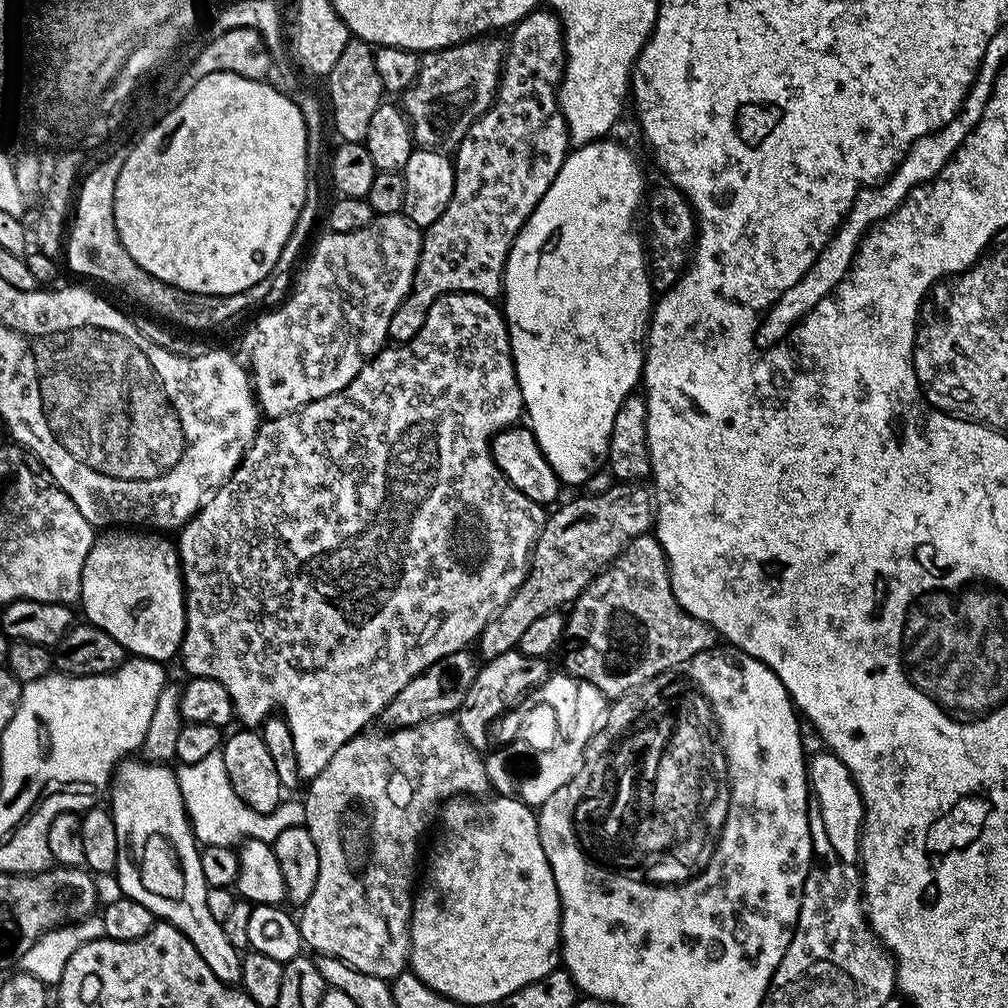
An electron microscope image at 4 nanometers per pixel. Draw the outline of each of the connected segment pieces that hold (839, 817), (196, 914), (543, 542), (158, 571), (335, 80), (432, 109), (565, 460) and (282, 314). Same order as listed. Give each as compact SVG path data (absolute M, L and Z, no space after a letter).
M821 750L811 755L809 765L809 785L811 791L816 794L825 823L826 834L829 835L831 853L838 856L837 861L843 865L855 865L859 859L860 833L863 831L864 801L860 796L856 784L853 782L852 772L832 752Z
M125 758L116 765L116 771L110 781L110 811L112 821L116 827L116 884L123 895L134 902L146 906L153 917L159 918L165 924L173 924L202 954L202 962L214 970L214 978L229 986L240 984L242 978L242 952L232 945L230 938L226 938L221 921L210 914L208 901L209 885L204 877L201 858L201 849L189 824L188 812L184 807L180 793L177 773L168 764L153 764L142 758Z
M616 482L613 485L605 492L580 496L569 504L561 503L555 509L557 512L545 519L536 545L532 548L528 577L512 595L510 602L506 602L500 613L480 631L479 655L484 655L485 661L513 651L519 645L524 631L533 622L538 622L542 614L550 614L571 605L584 593L589 582L608 567L631 540L645 535L653 527L654 493L651 487L644 482Z
M116 526L111 530L104 530L93 539L90 554L86 554L86 562L82 570L82 590L80 591L79 603L84 604L84 612L87 623L95 624L97 628L106 630L110 638L114 638L124 647L125 653L136 658L145 660L159 660L168 662L168 659L175 657L180 651L180 643L184 637L184 578L180 575L180 554L175 543L167 540L167 535L157 534L152 530L129 530L124 526Z
M349 38L346 50L342 50L338 62L334 62L334 70L328 72L326 83L328 83L327 107L330 109L330 124L332 120L343 143L361 143L366 136L367 127L370 126L371 115L374 114L374 110L378 110L378 106L386 96L382 80L378 78L378 70L374 70L373 45L366 40Z
M485 34L479 38L469 38L460 41L459 44L453 44L451 48L437 48L434 52L426 52L420 56L420 69L416 75L416 83L411 84L402 94L402 107L404 115L408 117L408 124L412 128L412 139L419 147L429 148L431 152L451 153L460 145L462 138L470 130L470 126L490 107L493 100L496 99L496 89L500 87L500 70L504 62L504 53L506 51L505 41L495 40L495 35Z
M612 138L581 144L575 150L569 151L568 157L562 162L562 170L558 170L550 190L546 190L542 202L538 202L538 206L532 211L520 233L514 238L512 249L506 258L502 311L505 320L508 321L512 361L516 367L518 386L522 390L526 420L546 462L550 462L554 474L564 486L584 484L599 470L600 464L602 468L608 459L608 443L614 430L614 417L618 414L618 406L622 406L624 399L637 391L644 375L644 350L648 334L648 321L652 319L654 293L652 281L648 279L646 244L642 239L641 229L640 232L636 229L636 224L632 219L635 218L639 208L641 211L645 196L644 172L640 169L640 164L630 149L615 144Z
M402 214L399 216L376 216L369 228L354 230L354 234L338 234L337 232L325 231L323 235L324 237L317 242L316 249L313 250L312 257L308 260L308 265L300 272L300 281L297 282L292 297L281 308L276 308L273 312L258 317L253 322L252 329L244 336L244 348L248 351L246 364L252 377L252 390L256 393L256 403L259 404L261 413L268 418L289 416L291 412L296 412L302 406L306 406L318 398L326 398L330 394L350 386L350 382L354 382L358 370L362 370L362 366L367 364L381 348L389 343L390 318L394 314L394 310L398 310L402 298L406 298L406 294L412 289L412 279L418 264L422 232Z

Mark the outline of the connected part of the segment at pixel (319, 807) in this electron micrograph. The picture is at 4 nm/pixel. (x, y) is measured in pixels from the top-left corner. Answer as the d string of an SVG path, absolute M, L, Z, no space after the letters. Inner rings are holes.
M455 715L450 716L436 716L433 720L423 720L420 724L414 724L409 728L398 728L395 730L383 730L384 732L372 732L361 734L352 740L344 743L339 750L334 754L334 758L330 758L330 762L326 765L316 777L310 781L308 787L308 797L303 797L305 806L305 822L303 827L307 828L310 838L314 838L314 846L318 846L318 886L314 886L314 894L310 894L310 898L302 905L298 912L298 923L300 926L300 938L305 945L308 944L313 948L313 953L320 956L333 956L342 962L346 962L350 966L354 966L354 970L362 970L362 974L374 974L374 978L382 978L386 981L391 981L399 972L405 971L410 964L410 949L412 946L412 939L410 938L410 928L412 926L412 902L414 899L414 881L418 876L418 868L416 872L416 836L412 832L408 832L408 828L404 824L396 824L399 820L412 820L417 816L418 819L424 820L432 811L435 813L445 802L453 799L457 795L456 786L452 788L398 788L398 770L392 768L396 762L400 762L400 758L406 754L406 750L412 752L418 748L418 744L426 744L426 742L418 742L416 738L424 738L428 742L448 742L448 756L442 756L444 762L440 764L452 764L452 768L456 768L456 738L462 738L462 746L467 746L466 738L460 729L460 723L457 722ZM390 768L394 770L394 788L384 788L386 772L390 772Z

